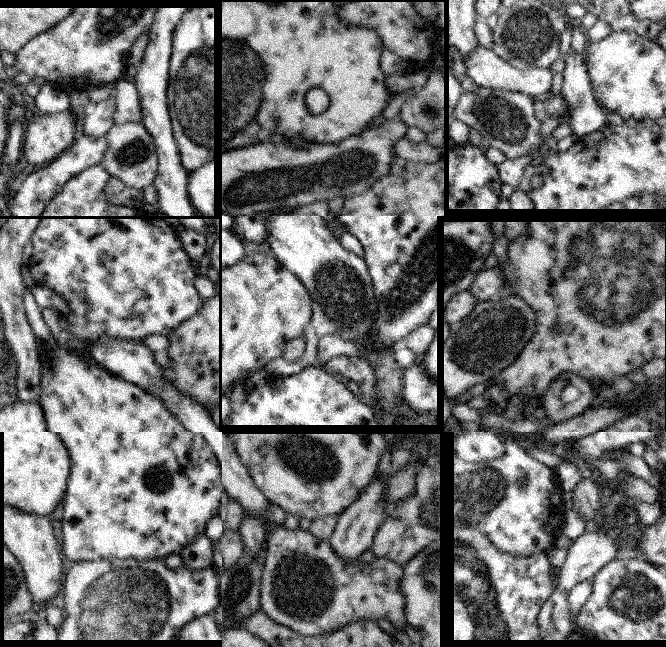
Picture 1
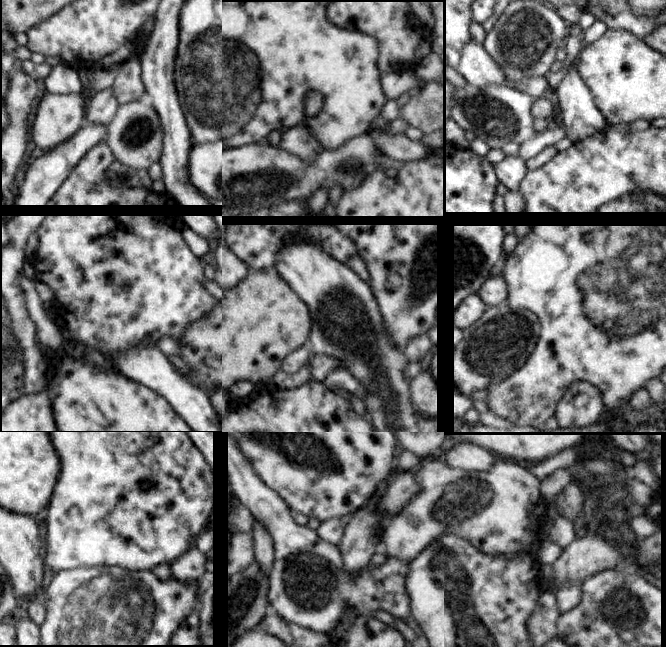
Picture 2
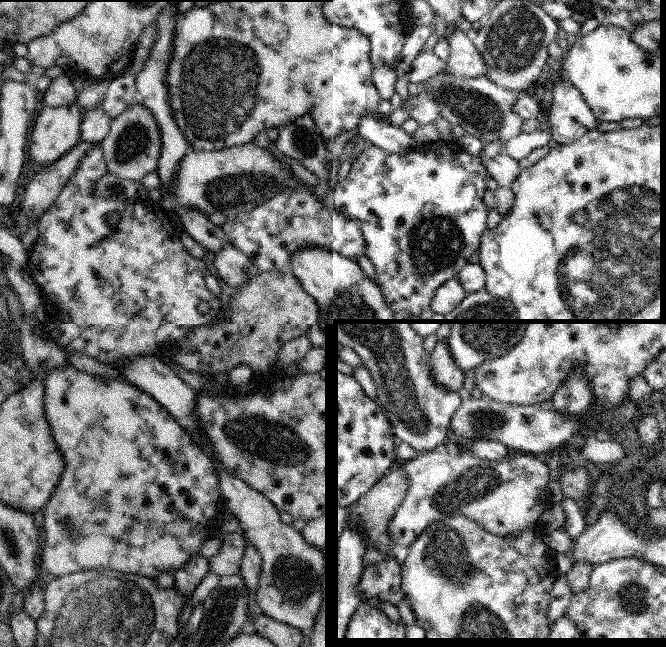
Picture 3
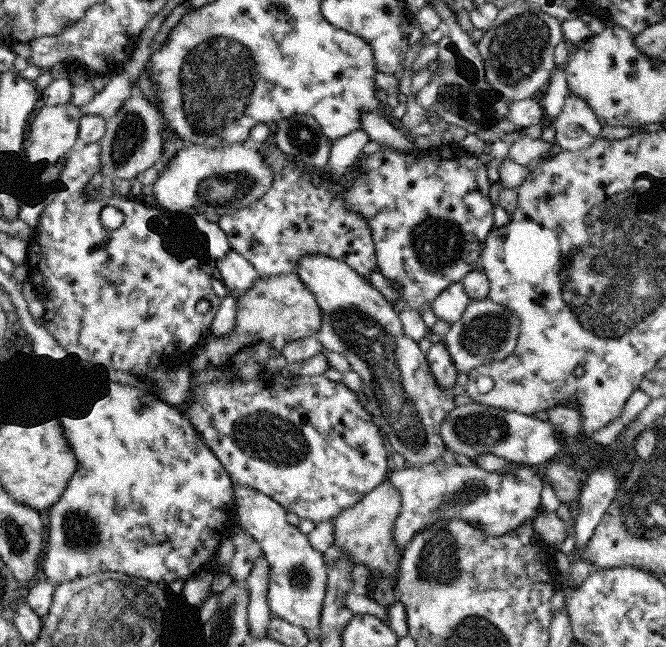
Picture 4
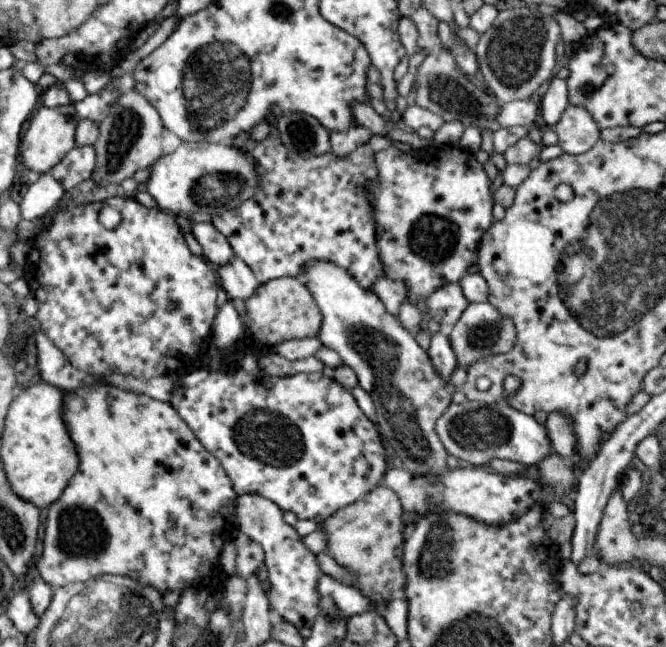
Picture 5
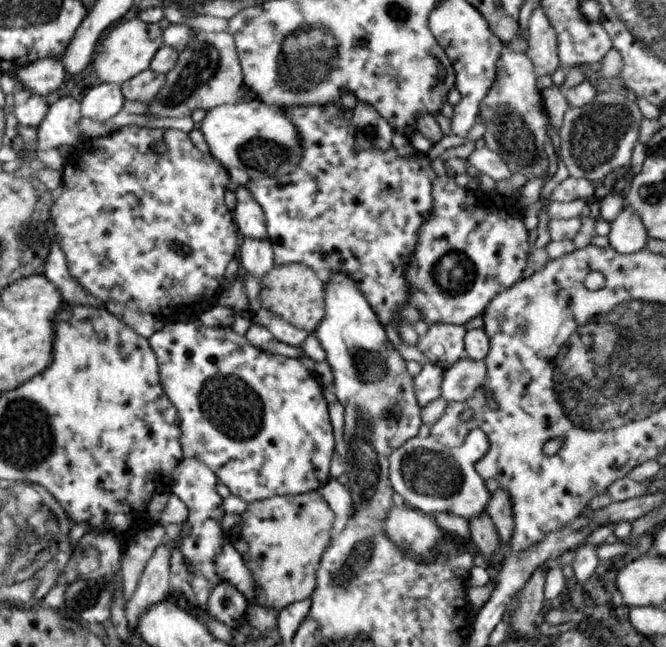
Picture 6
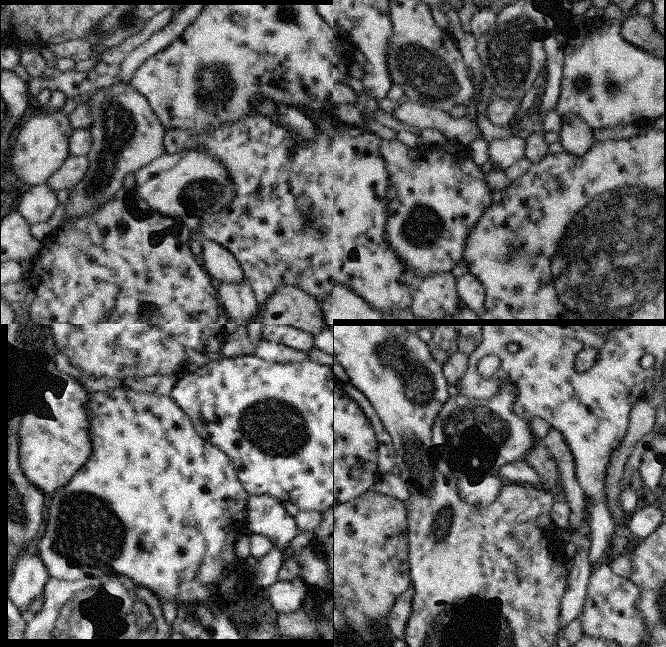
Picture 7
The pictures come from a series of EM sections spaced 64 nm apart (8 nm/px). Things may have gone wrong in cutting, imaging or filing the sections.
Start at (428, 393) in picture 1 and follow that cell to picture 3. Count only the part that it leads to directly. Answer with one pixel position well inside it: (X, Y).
(446, 373)

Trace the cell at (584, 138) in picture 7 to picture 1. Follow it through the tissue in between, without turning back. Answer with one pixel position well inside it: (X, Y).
(587, 115)

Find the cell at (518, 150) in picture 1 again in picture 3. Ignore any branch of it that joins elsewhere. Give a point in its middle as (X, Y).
(484, 110)

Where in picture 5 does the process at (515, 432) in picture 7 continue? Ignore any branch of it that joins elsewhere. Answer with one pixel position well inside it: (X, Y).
(478, 432)

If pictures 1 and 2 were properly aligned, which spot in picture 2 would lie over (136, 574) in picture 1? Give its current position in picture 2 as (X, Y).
(123, 579)

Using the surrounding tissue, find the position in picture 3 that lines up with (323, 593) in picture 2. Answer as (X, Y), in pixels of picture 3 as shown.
(310, 592)

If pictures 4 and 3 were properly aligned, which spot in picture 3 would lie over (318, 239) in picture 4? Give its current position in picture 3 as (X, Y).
(317, 241)

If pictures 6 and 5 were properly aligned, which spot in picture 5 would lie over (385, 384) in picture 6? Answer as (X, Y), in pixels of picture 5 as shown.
(403, 362)

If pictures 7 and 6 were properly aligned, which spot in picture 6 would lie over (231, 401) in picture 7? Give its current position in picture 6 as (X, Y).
(201, 365)

